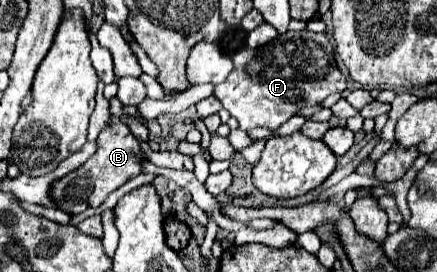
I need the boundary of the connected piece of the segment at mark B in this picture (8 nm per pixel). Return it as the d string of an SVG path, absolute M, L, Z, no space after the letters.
M115 115L109 117L107 127L97 137L97 151L87 159L77 171L65 175L51 187L51 197L55 203L67 211L69 215L77 215L85 211L87 207L99 207L109 193L113 193L117 187L127 183L129 179L143 173L143 161L147 157L141 153L137 139L131 135L129 127Z

